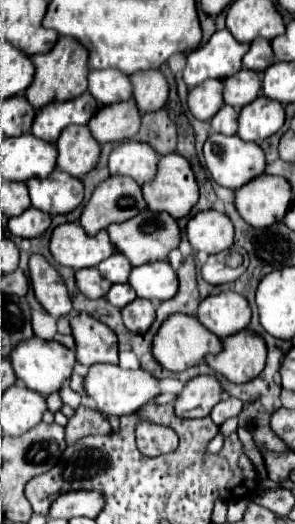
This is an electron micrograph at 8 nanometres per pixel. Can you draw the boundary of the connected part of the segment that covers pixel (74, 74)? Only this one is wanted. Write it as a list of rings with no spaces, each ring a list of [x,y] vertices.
[[[60,37],[50,53],[32,57],[32,63],[36,67],[36,75],[32,85],[26,89],[26,97],[38,109],[54,101],[70,101],[88,89],[88,51],[76,37]]]

